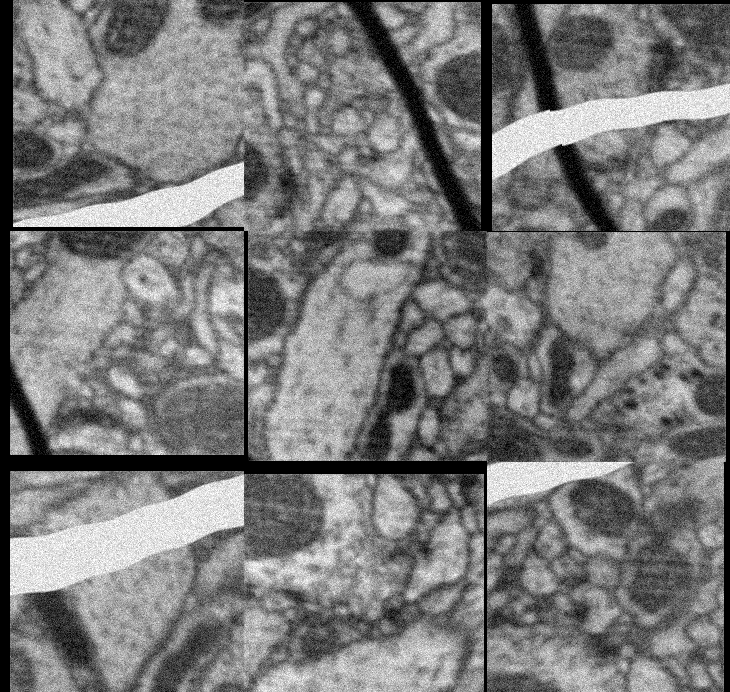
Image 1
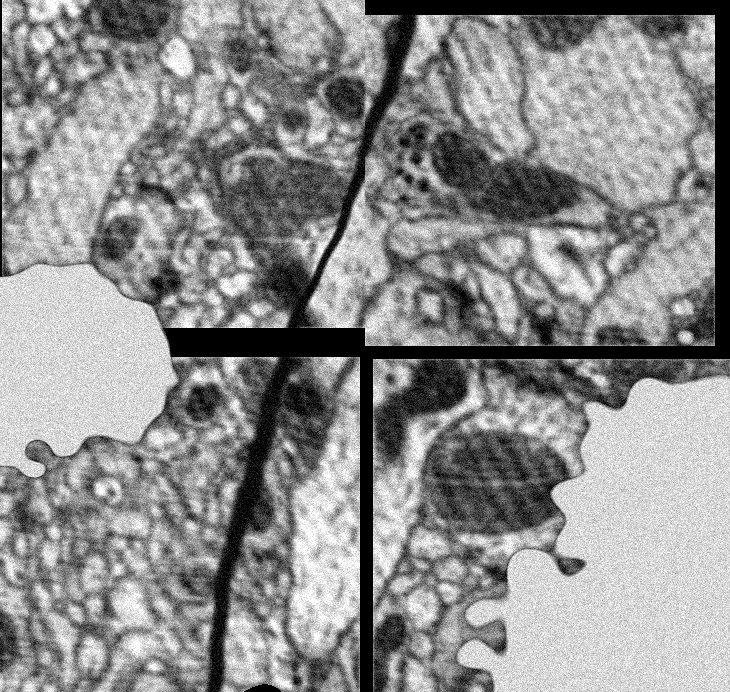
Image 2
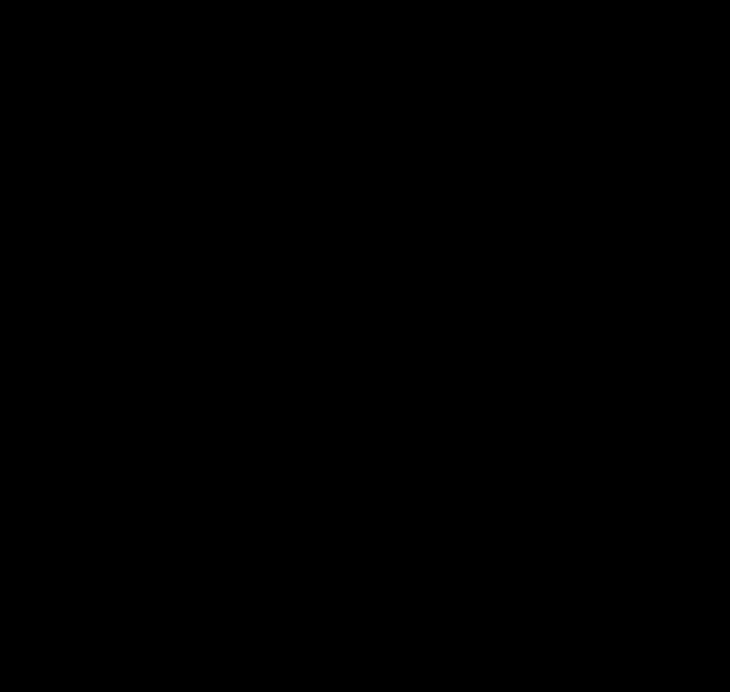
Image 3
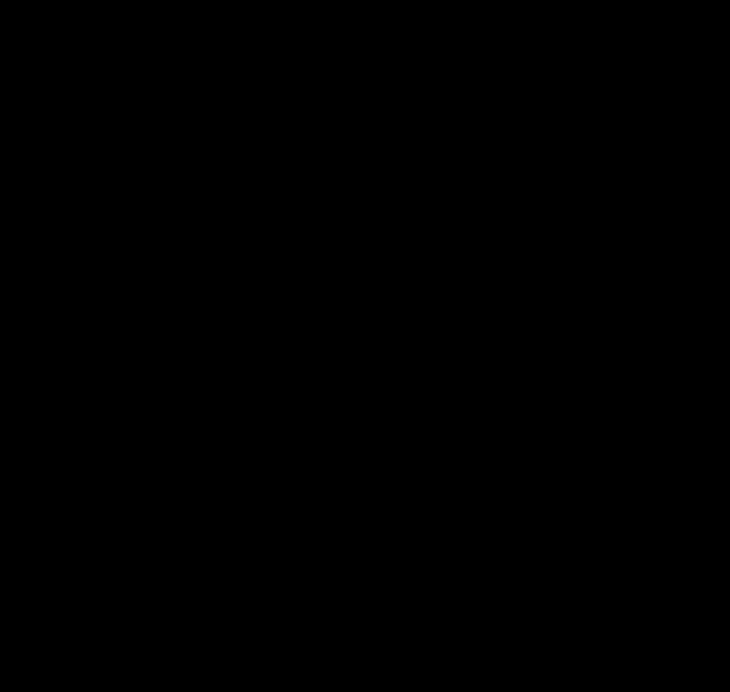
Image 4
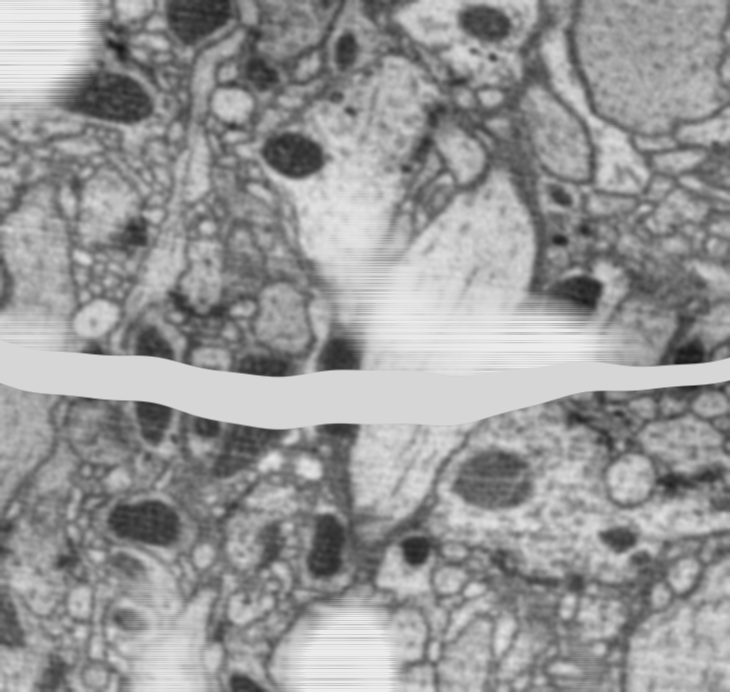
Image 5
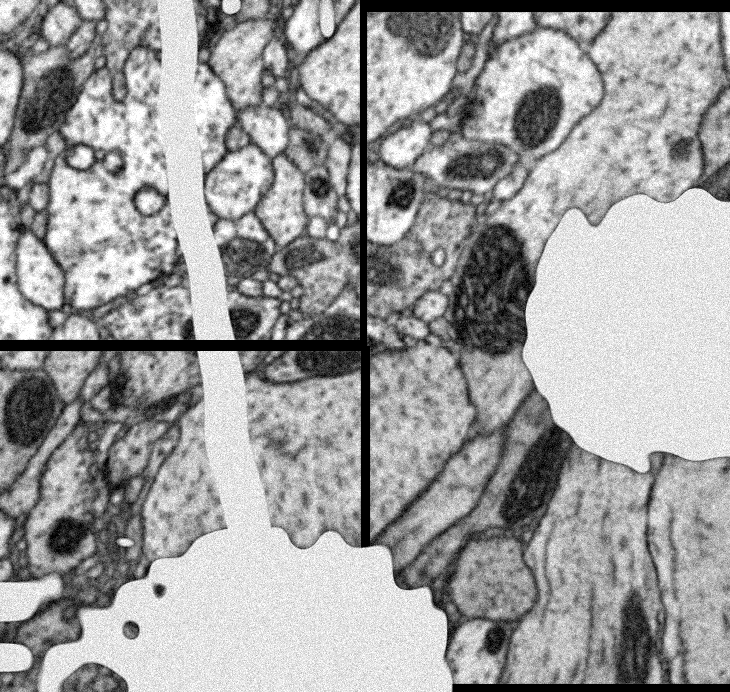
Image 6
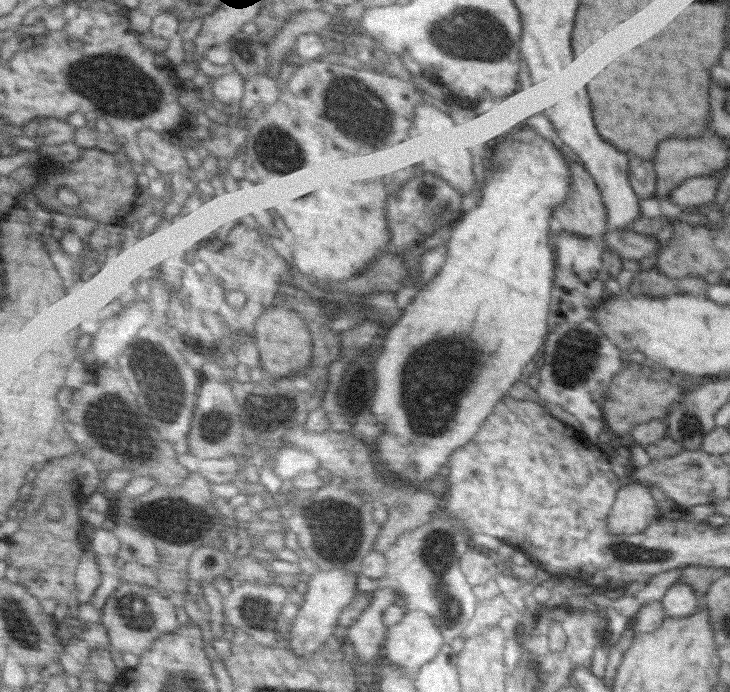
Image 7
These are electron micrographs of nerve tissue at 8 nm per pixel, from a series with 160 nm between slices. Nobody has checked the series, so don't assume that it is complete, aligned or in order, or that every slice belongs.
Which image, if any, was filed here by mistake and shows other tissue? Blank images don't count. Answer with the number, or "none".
6

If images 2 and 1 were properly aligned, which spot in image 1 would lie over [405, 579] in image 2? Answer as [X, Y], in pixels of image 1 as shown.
[410, 349]

